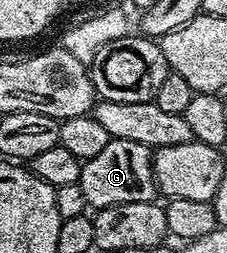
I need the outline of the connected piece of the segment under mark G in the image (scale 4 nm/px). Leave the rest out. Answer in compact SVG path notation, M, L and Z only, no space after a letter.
M109 138L108 143L102 145L92 157L81 162L78 186L85 204L89 208L99 209L130 201L153 202L157 189L146 162L149 155L149 148L134 141Z

